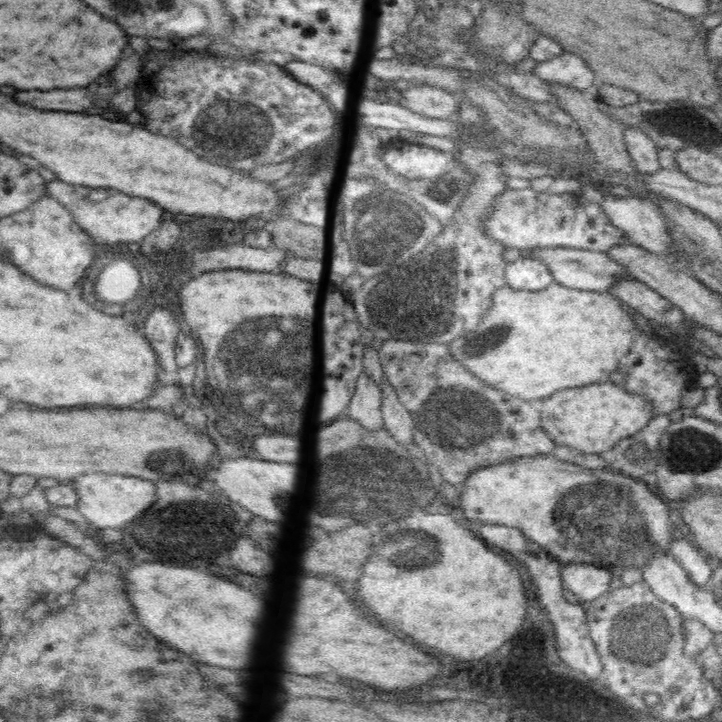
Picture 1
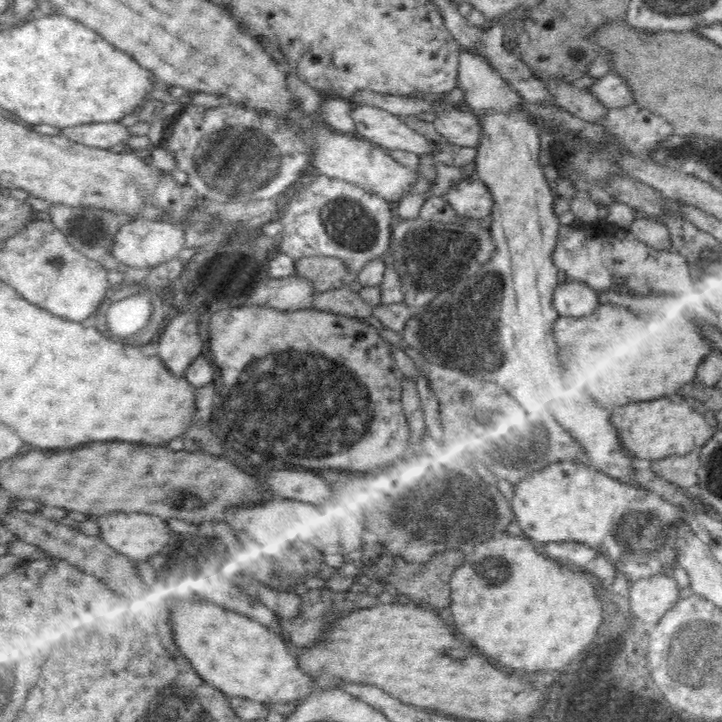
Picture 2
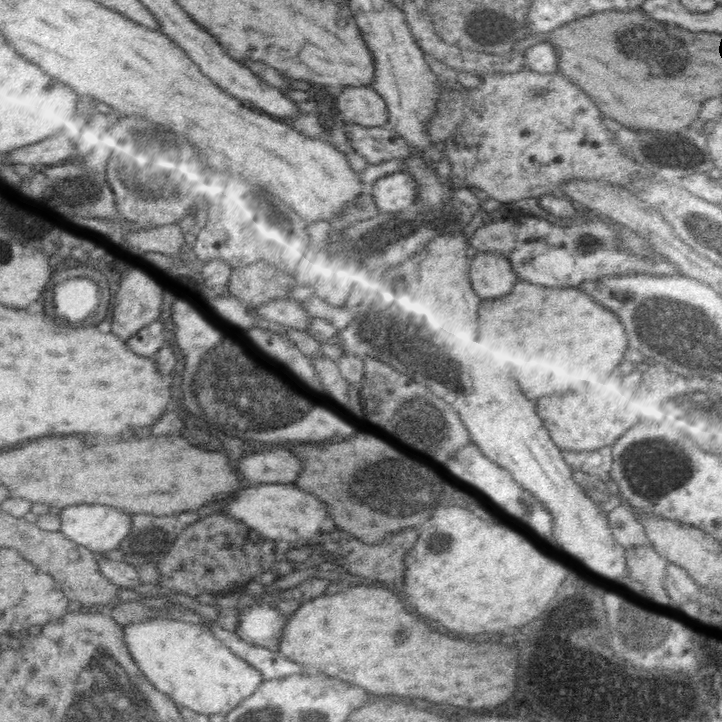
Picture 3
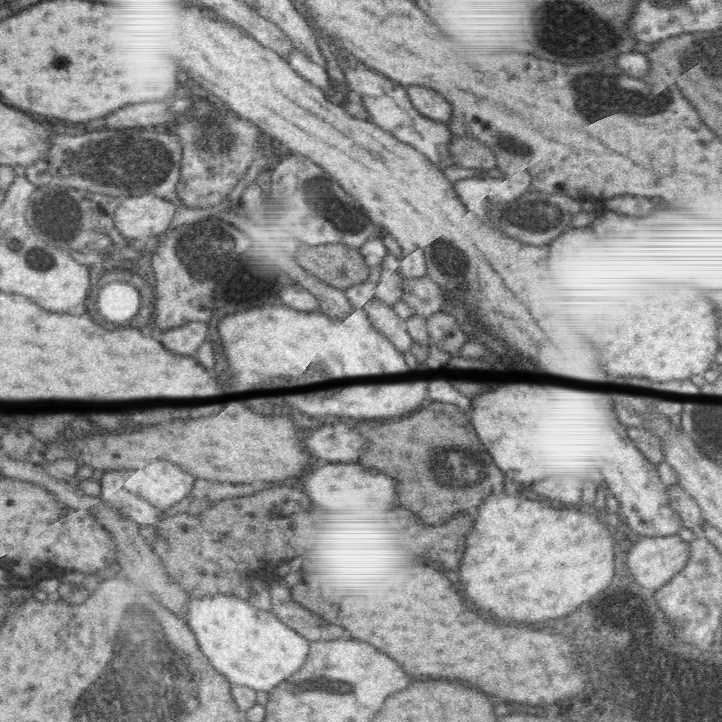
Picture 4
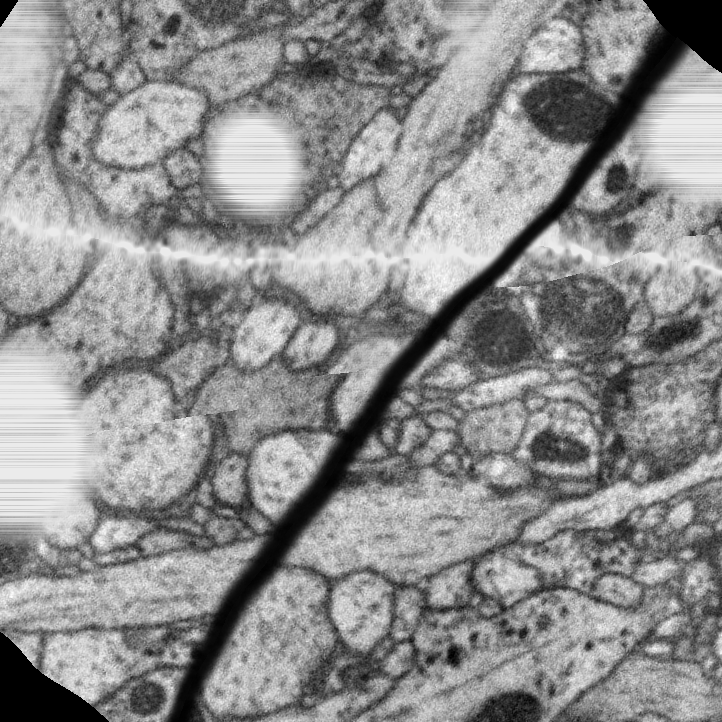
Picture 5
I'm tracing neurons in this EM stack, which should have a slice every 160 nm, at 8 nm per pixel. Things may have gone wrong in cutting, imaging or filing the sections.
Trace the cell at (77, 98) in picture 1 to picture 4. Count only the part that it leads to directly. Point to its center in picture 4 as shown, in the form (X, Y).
(148, 114)

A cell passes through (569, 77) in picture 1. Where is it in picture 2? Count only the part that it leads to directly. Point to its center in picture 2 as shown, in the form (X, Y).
(613, 92)

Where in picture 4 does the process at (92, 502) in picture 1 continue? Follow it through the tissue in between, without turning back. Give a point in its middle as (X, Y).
(161, 483)

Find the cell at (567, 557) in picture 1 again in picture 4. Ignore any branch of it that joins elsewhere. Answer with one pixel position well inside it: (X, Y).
(520, 427)

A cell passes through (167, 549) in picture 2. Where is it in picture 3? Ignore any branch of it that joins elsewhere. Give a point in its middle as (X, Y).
(151, 538)

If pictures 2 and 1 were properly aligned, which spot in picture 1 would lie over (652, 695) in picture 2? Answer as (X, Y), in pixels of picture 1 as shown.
(597, 675)

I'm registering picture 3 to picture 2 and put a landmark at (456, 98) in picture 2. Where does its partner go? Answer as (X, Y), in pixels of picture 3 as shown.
(362, 82)

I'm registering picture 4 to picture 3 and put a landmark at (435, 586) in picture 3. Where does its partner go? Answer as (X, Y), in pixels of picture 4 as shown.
(467, 575)

